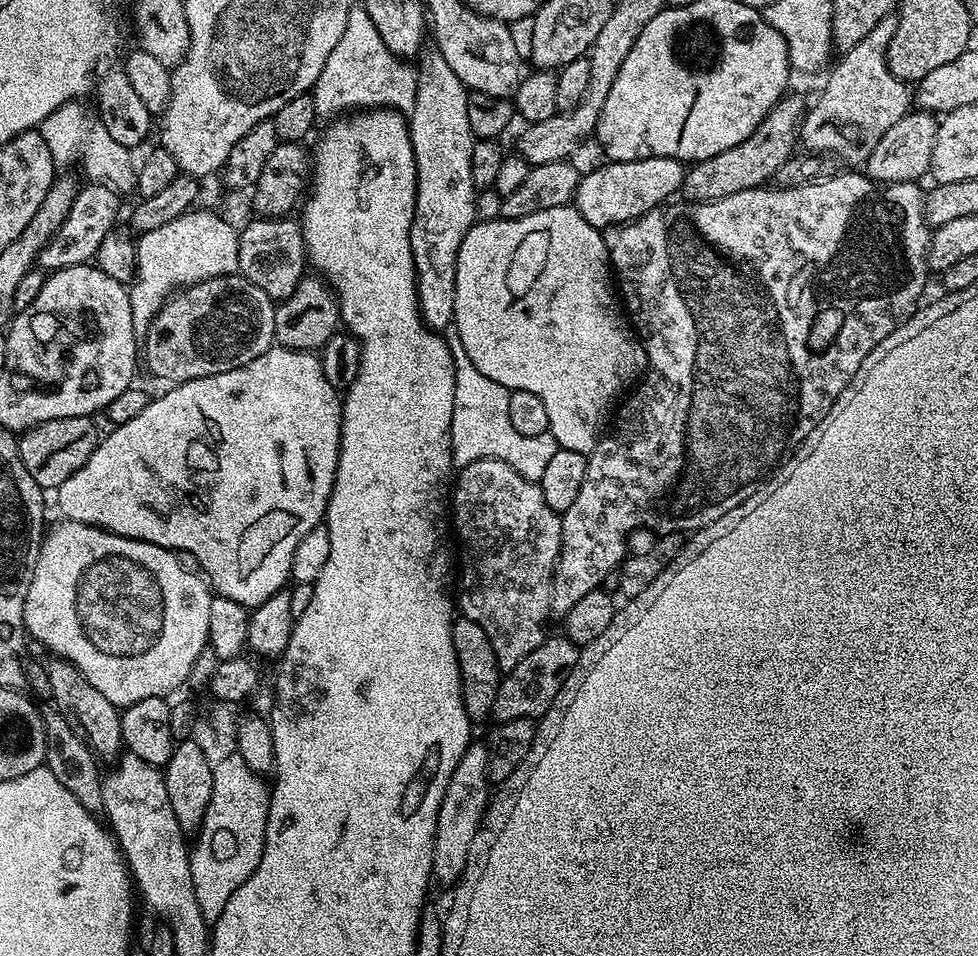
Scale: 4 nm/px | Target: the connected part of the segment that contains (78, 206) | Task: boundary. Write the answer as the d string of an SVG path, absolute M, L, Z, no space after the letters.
M88 182L85 185L85 188L83 185L77 191L74 206L70 206L70 214L66 214L60 229L53 234L51 242L39 254L39 267L49 273L60 268L89 263L95 257L98 246L102 246L102 238L106 238L113 231L112 223L120 212L121 197L106 184Z

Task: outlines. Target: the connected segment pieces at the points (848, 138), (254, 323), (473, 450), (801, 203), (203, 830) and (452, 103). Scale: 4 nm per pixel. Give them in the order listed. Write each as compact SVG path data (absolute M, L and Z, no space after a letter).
M895 15L882 18L858 46L854 46L850 51L843 53L839 57L840 61L836 65L831 65L832 73L828 76L828 81L824 84L824 89L820 92L820 97L816 100L816 105L807 109L803 124L800 125L799 139L802 141L809 153L827 154L829 157L837 156L844 166L864 166L870 158L870 150L878 146L878 138L898 122L910 110L910 88L905 81L894 78L890 74L888 63L886 62L886 50L890 46L890 38L894 38L896 29Z
M233 274L230 276L219 276L218 278L210 278L209 280L199 280L196 284L190 284L187 288L177 291L175 295L164 301L161 308L156 311L156 316L152 319L152 325L148 328L147 336L142 340L142 360L148 363L148 368L160 380L172 380L173 385L185 384L194 378L206 378L210 374L222 374L226 370L234 370L238 366L246 366L250 362L254 362L254 358L258 358L263 352L273 347L276 339L276 331L274 330L274 318L276 317L276 304L262 290L258 290L258 286L254 286L254 282L250 282L245 276Z
M455 334L449 335L447 342L448 349L452 351L452 357L456 363L454 410L452 411L453 465L457 469L461 469L470 462L497 460L498 462L506 462L506 466L518 470L518 474L522 474L522 478L537 482L540 481L542 473L546 471L546 465L550 463L550 458L554 458L554 454L561 448L560 443L553 438L549 431L542 434L534 434L533 436L518 434L518 430L514 430L514 425L510 423L509 388L502 386L498 382L494 382L494 378L486 378L486 374L482 374L482 370L478 370L474 366L474 362L470 362L470 358L466 354L466 350L462 346L459 336Z
M860 170L840 171L844 172L837 176L828 174L802 186L761 186L730 194L730 198L701 204L665 202L629 224L613 224L604 232L608 259L619 280L618 292L627 315L636 316L634 328L644 339L648 367L646 375L633 387L637 388L629 394L628 401L619 405L620 413L618 408L612 433L610 428L607 434L597 439L594 451L587 453L588 465L586 478L582 478L582 490L578 490L578 498L574 498L570 510L561 515L560 557L556 559L552 579L553 617L563 618L586 594L599 589L606 574L619 569L629 551L628 535L635 530L636 524L640 528L653 528L656 532L699 531L722 514L729 513L734 506L746 502L746 498L772 479L780 465L812 433L814 425L826 418L838 394L842 394L854 374L858 374L858 366L866 362L866 354L870 354L882 338L895 337L915 314L930 277L928 247L932 244L933 234L924 216L925 193L922 188L920 192L921 185L916 182L882 184Z
M232 755L212 765L214 790L206 806L206 814L195 833L196 844L190 848L190 874L196 887L198 906L204 920L210 926L222 918L230 894L254 874L264 849L266 818L270 788L263 784L257 772L243 761L240 755Z
M435 50L425 51L419 57L420 68L416 72L416 97L414 110L407 117L410 142L414 146L416 163L416 201L414 202L414 222L410 228L410 250L414 258L416 271L416 301L420 307L420 316L433 330L444 330L454 320L454 294L456 293L456 259L462 246L462 238L477 223L476 196L474 178L470 178L470 150L474 137L470 130L468 113L469 89L450 70L446 58Z

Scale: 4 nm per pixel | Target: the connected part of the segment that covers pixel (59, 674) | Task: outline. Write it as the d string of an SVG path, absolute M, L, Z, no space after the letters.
M52 658L46 664L50 674L50 690L55 707L64 715L66 722L81 738L88 743L88 747L96 753L97 757L121 755L122 741L120 739L120 713L121 709L111 704L90 682L86 682L86 674L78 670L69 660Z

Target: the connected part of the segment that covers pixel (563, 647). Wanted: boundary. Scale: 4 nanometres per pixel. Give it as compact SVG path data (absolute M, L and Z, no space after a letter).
M549 635L542 642L542 646L538 646L538 650L530 650L530 654L526 654L526 658L518 662L518 666L503 673L498 686L498 698L494 698L492 716L497 721L518 718L539 721L540 717L546 714L546 710L550 710L554 698L558 698L558 690L562 690L570 670L578 662L579 657L580 648L565 635Z

